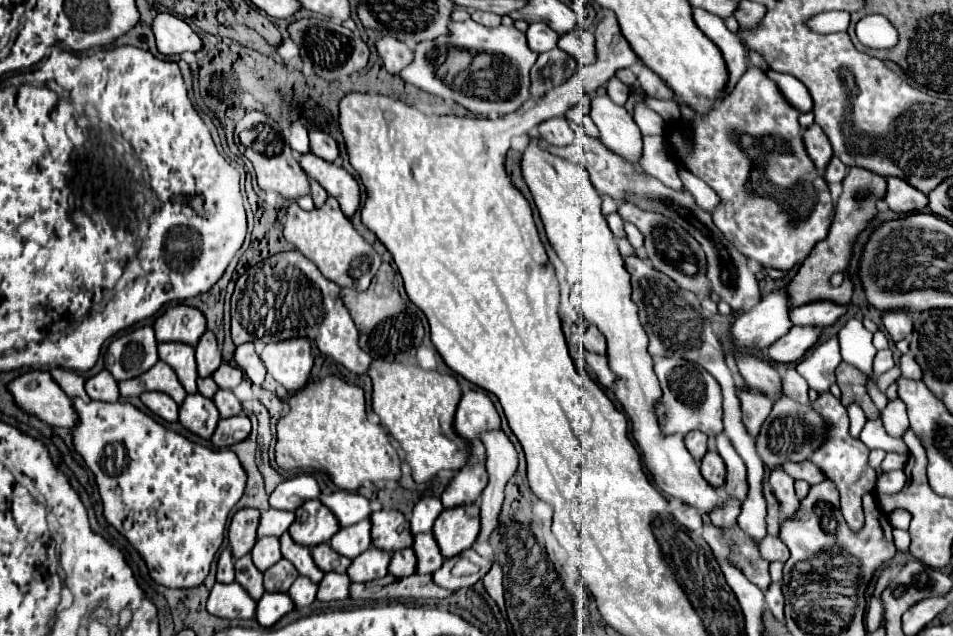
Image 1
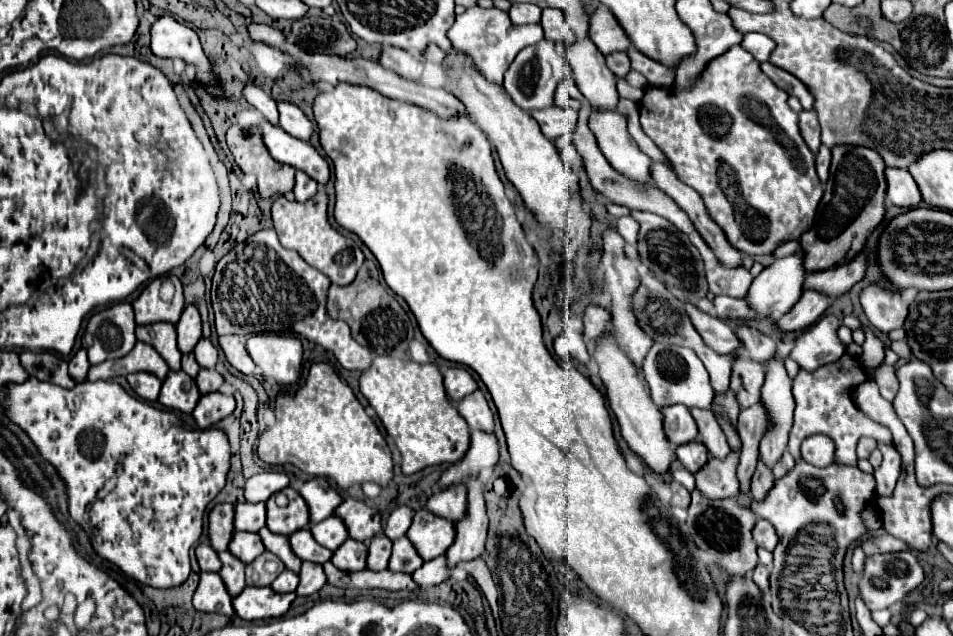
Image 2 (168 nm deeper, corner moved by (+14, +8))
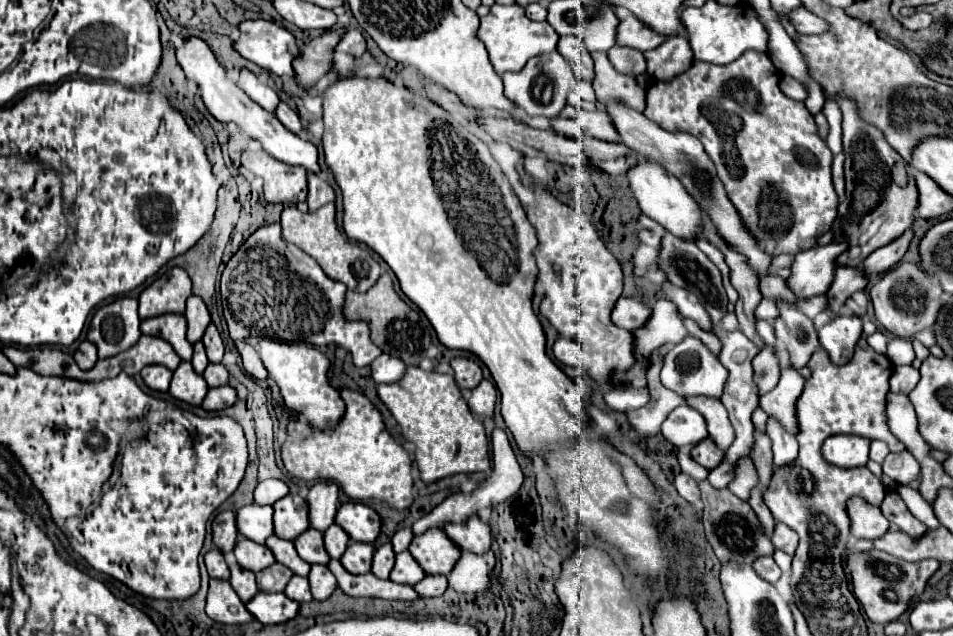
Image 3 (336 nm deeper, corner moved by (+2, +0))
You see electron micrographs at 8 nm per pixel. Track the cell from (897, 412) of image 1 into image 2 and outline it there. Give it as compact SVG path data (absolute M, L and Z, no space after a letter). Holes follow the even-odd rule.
M878 365L876 383L880 387L880 395L886 401L894 401L894 395L898 391L898 379L894 375L894 367L892 365Z

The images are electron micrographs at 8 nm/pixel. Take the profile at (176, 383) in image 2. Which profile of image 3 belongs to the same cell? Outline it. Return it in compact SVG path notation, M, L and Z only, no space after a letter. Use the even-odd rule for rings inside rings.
M182 361L180 367L174 371L170 383L170 395L190 405L202 405L206 393L208 393L208 385L204 377L194 373L190 361Z

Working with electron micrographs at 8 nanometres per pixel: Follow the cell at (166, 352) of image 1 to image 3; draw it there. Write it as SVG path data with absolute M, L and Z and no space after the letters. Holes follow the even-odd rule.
M182 313L150 317L148 321L140 323L140 329L146 335L156 335L166 339L184 361L192 359L192 343L186 341L186 321Z

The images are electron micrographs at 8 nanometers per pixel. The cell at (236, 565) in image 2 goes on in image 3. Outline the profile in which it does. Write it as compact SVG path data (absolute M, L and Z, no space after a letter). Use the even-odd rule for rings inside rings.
M232 553L226 555L226 561L228 561L228 567L230 567L230 571L232 571L230 585L234 587L234 591L238 593L238 597L240 597L244 603L248 603L248 601L258 593L254 573L248 571L248 569L242 569L242 567L236 563L236 559L234 559Z

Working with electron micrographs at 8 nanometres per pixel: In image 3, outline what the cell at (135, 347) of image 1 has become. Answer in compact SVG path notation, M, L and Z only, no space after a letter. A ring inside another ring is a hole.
M120 297L102 305L88 327L88 341L98 347L100 359L132 347L140 335L138 301L134 297Z

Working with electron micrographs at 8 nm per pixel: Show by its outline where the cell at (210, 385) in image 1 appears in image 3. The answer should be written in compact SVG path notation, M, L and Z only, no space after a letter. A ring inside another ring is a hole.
M196 341L196 345L192 345L192 347L194 347L192 365L194 365L196 373L204 373L206 365L208 365L208 357L206 357L206 353L204 353L204 345L202 345L202 341Z

